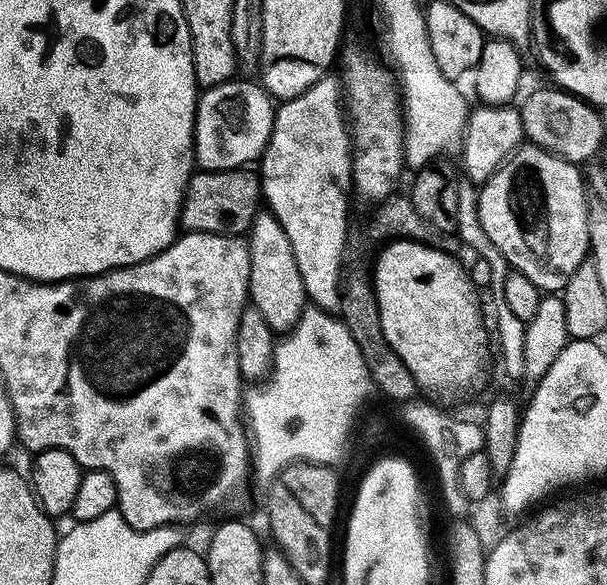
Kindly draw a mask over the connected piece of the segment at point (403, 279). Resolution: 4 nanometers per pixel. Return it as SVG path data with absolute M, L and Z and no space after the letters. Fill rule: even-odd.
M391 240L382 247L383 251L379 254L375 266L373 262L373 285L375 288L375 299L379 305L379 315L381 316L381 328L385 332L385 340L401 356L405 363L405 368L413 372L413 380L420 391L423 390L428 399L439 400L435 398L463 398L466 394L471 394L474 390L479 390L487 382L487 365L491 362L491 350L487 347L487 326L483 323L483 310L479 307L480 291L471 283L471 275L458 261L456 255L446 254L443 250L435 250L423 242L409 242L406 240Z

